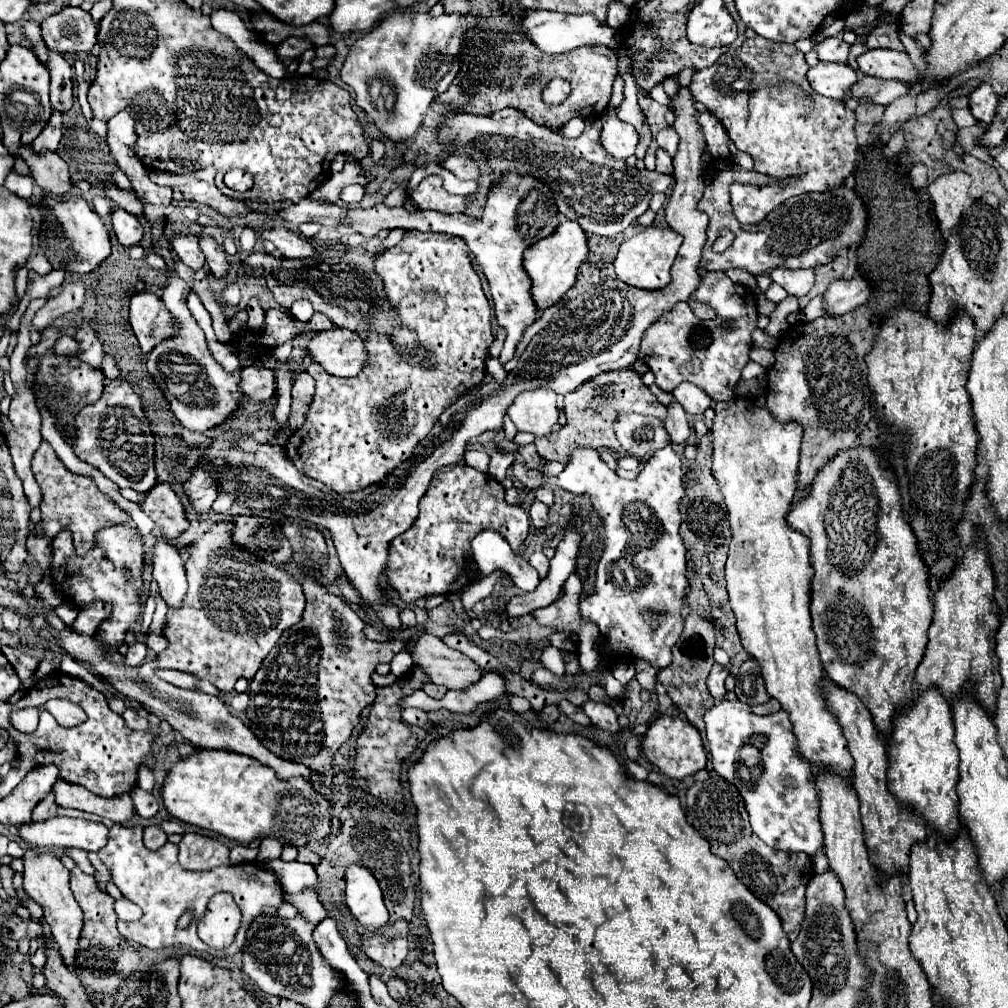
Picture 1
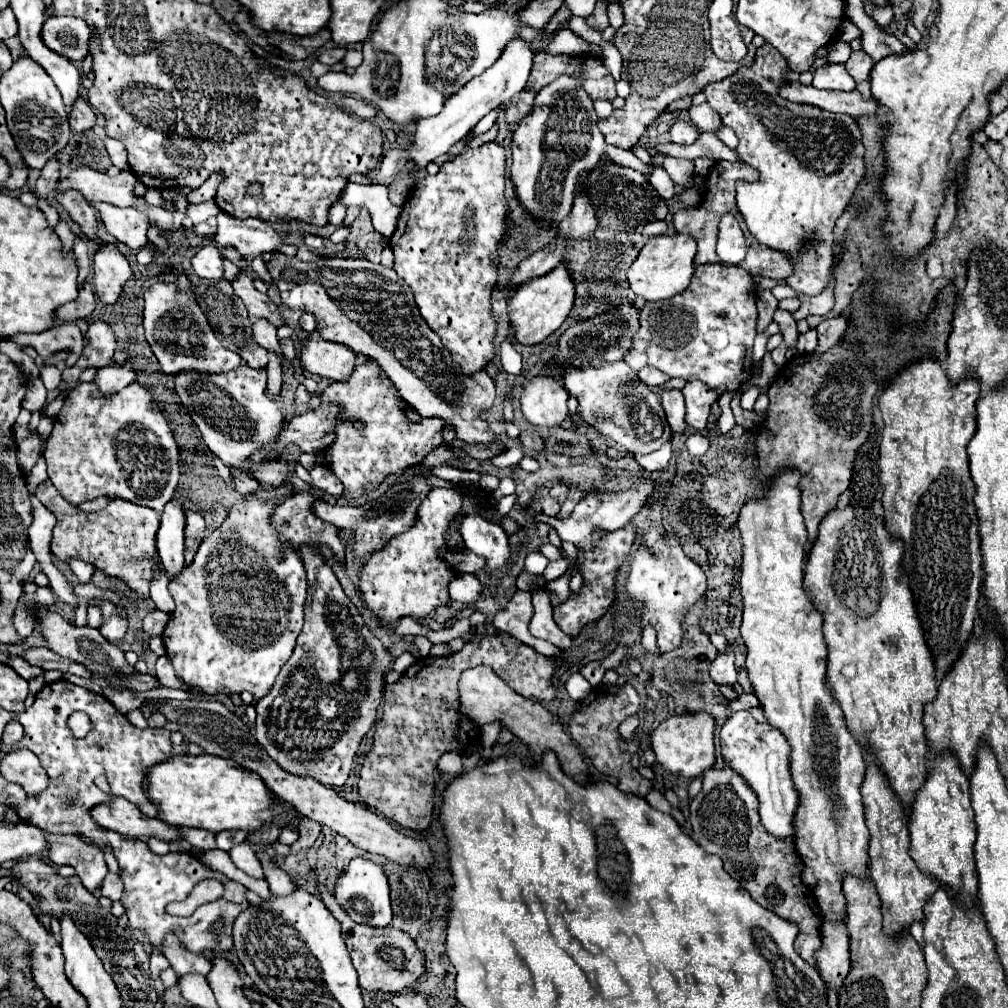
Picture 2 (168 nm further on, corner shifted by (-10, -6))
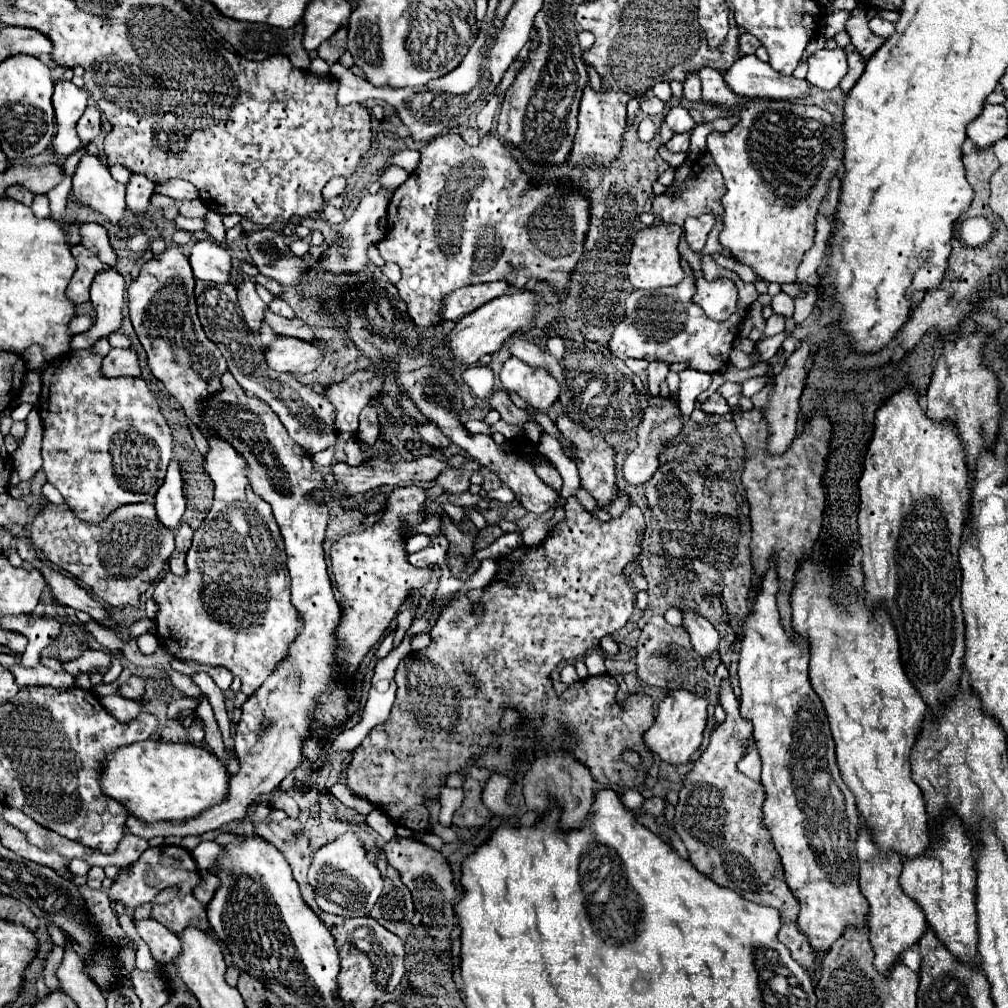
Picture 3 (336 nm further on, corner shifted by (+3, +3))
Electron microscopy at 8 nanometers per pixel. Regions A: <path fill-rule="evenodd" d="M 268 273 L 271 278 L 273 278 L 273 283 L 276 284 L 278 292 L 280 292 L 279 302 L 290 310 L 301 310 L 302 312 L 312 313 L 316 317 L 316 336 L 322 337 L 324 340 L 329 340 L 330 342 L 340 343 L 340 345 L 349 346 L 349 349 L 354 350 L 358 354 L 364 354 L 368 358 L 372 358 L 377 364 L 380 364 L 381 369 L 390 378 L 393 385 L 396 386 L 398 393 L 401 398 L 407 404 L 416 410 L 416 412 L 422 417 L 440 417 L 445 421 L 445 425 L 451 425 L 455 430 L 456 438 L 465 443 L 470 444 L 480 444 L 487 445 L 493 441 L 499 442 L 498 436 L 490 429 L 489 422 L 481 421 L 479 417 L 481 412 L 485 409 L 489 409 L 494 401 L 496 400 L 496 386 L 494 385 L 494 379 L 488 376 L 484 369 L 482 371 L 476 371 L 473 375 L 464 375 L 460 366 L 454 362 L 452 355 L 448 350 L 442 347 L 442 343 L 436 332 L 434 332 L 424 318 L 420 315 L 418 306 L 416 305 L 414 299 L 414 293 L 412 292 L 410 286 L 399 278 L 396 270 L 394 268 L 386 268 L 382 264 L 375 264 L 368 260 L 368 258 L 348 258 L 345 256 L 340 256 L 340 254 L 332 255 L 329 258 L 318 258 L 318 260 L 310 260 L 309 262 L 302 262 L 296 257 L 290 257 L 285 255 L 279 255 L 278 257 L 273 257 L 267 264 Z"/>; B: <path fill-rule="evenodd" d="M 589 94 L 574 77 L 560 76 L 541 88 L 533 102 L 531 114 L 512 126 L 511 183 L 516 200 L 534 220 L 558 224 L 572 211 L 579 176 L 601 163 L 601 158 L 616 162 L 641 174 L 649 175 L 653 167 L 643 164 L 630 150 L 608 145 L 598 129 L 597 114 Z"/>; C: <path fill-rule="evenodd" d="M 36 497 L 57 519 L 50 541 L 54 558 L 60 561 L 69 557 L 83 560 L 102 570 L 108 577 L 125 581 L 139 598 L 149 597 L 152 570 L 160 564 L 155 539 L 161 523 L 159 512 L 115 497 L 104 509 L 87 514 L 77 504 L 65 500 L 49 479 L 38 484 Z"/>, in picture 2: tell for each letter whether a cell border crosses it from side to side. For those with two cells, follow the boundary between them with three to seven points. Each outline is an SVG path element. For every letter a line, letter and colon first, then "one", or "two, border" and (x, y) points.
A: one
B: one
C: one

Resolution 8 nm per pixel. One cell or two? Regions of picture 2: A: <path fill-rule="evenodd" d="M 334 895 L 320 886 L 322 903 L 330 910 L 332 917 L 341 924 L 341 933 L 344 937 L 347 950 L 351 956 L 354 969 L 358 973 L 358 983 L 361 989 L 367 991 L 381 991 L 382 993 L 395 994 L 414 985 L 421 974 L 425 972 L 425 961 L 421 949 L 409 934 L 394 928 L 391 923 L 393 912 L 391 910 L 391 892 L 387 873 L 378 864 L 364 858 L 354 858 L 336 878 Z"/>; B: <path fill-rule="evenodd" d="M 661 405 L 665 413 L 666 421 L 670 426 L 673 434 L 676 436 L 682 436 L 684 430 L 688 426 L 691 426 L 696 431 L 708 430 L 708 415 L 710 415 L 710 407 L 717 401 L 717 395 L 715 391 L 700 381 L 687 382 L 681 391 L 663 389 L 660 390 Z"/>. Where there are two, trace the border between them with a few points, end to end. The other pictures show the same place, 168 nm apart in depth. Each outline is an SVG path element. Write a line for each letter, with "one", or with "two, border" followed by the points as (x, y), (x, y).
A: two, border (333, 895), (340, 907), (357, 923), (367, 923), (378, 927), (390, 925)
B: two, border (681, 390), (685, 402), (685, 421), (688, 425)

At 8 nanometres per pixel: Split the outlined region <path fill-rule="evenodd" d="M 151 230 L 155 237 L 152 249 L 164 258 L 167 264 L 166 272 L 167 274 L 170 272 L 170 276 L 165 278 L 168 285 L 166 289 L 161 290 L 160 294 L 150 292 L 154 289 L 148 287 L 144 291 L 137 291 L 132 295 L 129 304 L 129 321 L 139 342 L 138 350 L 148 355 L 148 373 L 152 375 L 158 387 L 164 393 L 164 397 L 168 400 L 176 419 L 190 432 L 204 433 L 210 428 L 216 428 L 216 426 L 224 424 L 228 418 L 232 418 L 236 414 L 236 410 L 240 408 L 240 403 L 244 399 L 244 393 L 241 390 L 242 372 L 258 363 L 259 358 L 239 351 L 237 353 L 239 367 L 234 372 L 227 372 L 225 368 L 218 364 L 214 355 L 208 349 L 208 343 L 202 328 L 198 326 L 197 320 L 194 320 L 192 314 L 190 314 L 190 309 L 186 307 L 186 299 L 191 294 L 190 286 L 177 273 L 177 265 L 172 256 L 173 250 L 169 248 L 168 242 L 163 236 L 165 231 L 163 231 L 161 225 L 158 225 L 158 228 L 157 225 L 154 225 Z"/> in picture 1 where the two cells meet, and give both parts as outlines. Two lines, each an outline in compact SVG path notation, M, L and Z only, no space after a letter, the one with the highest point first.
M161 225L152 226L154 241L152 249L164 258L167 269L166 289L161 290L160 297L166 308L171 312L174 320L180 325L177 336L166 339L157 344L148 355L147 370L152 375L158 387L168 400L171 410L182 426L190 432L204 433L210 428L224 424L228 418L236 414L243 402L244 393L241 390L242 372L259 362L259 358L252 357L249 353L239 351L239 367L234 372L227 372L214 359L208 349L208 343L202 328L194 320L190 309L186 307L186 299L191 294L190 286L178 275L177 265L173 259L173 250L169 248Z
M148 287L142 292L137 291L130 297L129 304L129 321L139 342L138 350L146 355L149 355L149 353L153 351L153 348L157 347L157 344L162 341L173 339L180 330L179 323L174 320L171 312L166 308L160 294L158 294L158 292L157 294L150 292L152 290L154 289Z

